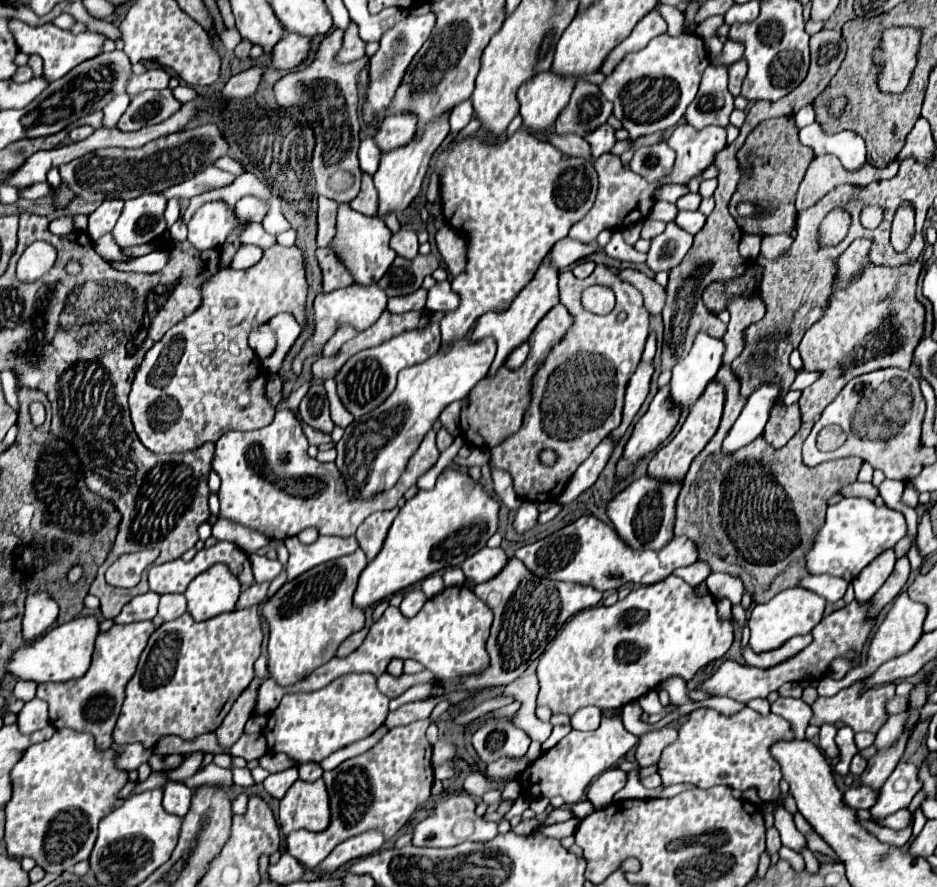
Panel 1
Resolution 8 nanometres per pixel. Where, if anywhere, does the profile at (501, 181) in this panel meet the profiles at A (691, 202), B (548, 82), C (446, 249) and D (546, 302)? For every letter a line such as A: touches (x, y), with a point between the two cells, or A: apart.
A: apart
B: touches (531, 130)
C: touches (465, 248)
D: touches (512, 300)

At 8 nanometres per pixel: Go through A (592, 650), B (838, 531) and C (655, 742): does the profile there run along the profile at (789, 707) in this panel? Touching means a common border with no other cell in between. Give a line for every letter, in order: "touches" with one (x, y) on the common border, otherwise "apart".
A: apart
B: apart
C: apart

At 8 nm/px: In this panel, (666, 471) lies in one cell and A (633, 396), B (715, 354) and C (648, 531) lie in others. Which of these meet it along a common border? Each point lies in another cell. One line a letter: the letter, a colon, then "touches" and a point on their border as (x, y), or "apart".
A: apart
B: touches (702, 393)
C: touches (664, 478)

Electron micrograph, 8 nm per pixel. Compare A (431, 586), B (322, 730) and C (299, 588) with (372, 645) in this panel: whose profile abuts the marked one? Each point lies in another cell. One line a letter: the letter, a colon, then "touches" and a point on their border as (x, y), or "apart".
A: touches (436, 594)
B: touches (322, 687)
C: touches (299, 679)

